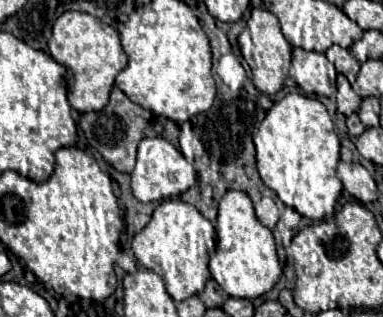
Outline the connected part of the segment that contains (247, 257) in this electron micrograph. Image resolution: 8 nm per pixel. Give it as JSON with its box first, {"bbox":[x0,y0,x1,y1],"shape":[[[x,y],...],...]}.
{"bbox":[209,190,281,300],"shape":[[[241,190],[225,192],[225,196],[219,202],[215,230],[217,230],[217,252],[209,262],[209,270],[215,282],[233,298],[255,300],[269,292],[281,276],[275,240],[271,230],[257,220],[251,198],[245,192]]]}

